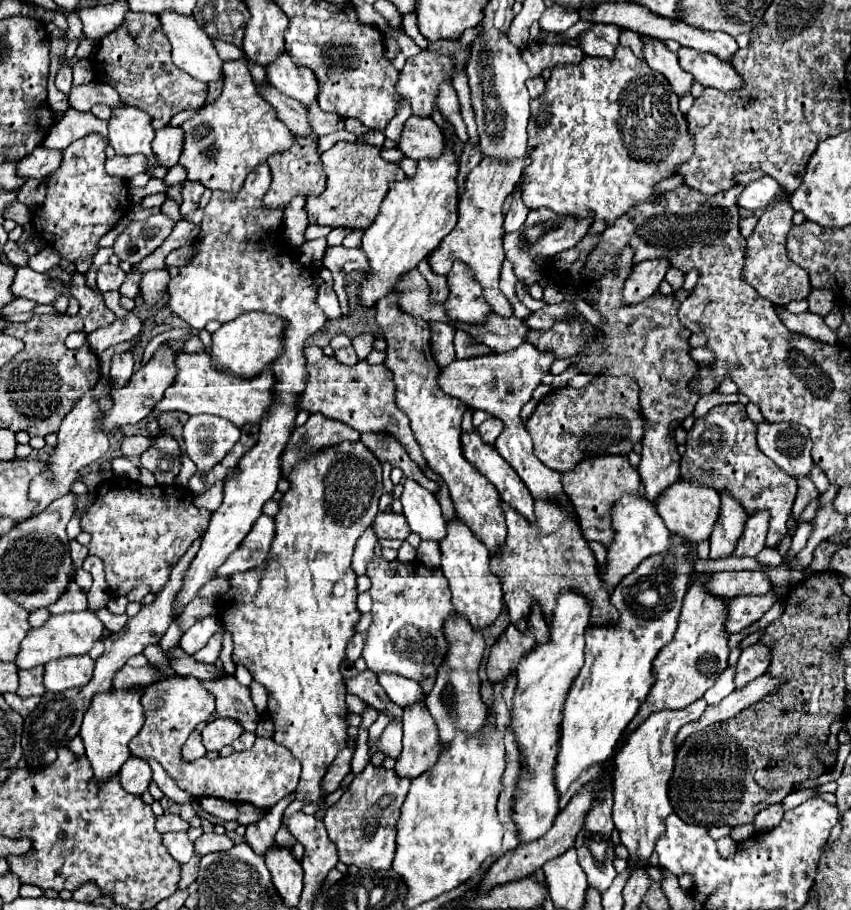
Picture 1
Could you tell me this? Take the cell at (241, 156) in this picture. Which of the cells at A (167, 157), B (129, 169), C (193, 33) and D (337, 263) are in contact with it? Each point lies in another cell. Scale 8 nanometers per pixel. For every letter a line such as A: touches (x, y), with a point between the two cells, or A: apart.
A: touches (183, 143)
B: apart
C: touches (221, 71)
D: apart

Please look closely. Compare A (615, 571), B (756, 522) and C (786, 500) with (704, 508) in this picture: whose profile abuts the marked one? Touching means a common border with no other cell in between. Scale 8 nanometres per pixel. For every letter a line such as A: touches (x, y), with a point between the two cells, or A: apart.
A: touches (661, 519)
B: apart
C: touches (700, 483)

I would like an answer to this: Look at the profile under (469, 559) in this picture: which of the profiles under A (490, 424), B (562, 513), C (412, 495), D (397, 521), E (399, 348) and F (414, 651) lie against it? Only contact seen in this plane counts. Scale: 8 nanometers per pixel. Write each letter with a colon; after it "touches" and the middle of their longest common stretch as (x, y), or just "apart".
A: apart
B: touches (498, 581)
C: touches (445, 530)
D: apart
E: touches (475, 535)
F: touches (449, 590)

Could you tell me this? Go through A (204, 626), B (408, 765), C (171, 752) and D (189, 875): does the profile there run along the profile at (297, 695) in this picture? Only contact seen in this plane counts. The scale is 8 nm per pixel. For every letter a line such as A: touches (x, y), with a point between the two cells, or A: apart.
A: touches (219, 619)
B: apart
C: touches (293, 756)
D: apart

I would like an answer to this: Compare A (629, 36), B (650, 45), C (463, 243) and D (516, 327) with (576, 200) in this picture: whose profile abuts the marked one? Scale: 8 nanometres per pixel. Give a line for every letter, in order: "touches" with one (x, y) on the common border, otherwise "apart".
A: touches (631, 50)
B: touches (661, 74)
C: touches (523, 169)
D: apart

